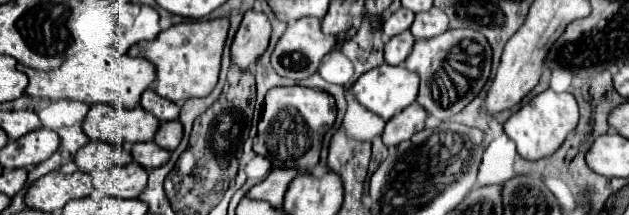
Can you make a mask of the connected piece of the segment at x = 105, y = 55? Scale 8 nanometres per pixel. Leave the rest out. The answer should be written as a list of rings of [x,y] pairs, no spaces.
[[[106,47],[102,51],[78,53],[68,57],[58,69],[52,71],[36,71],[20,65],[28,75],[30,83],[26,87],[26,95],[40,99],[72,99],[82,103],[106,103],[122,109],[134,109],[140,101],[140,95],[154,83],[154,65],[146,59],[130,57],[118,53],[114,47]]]

